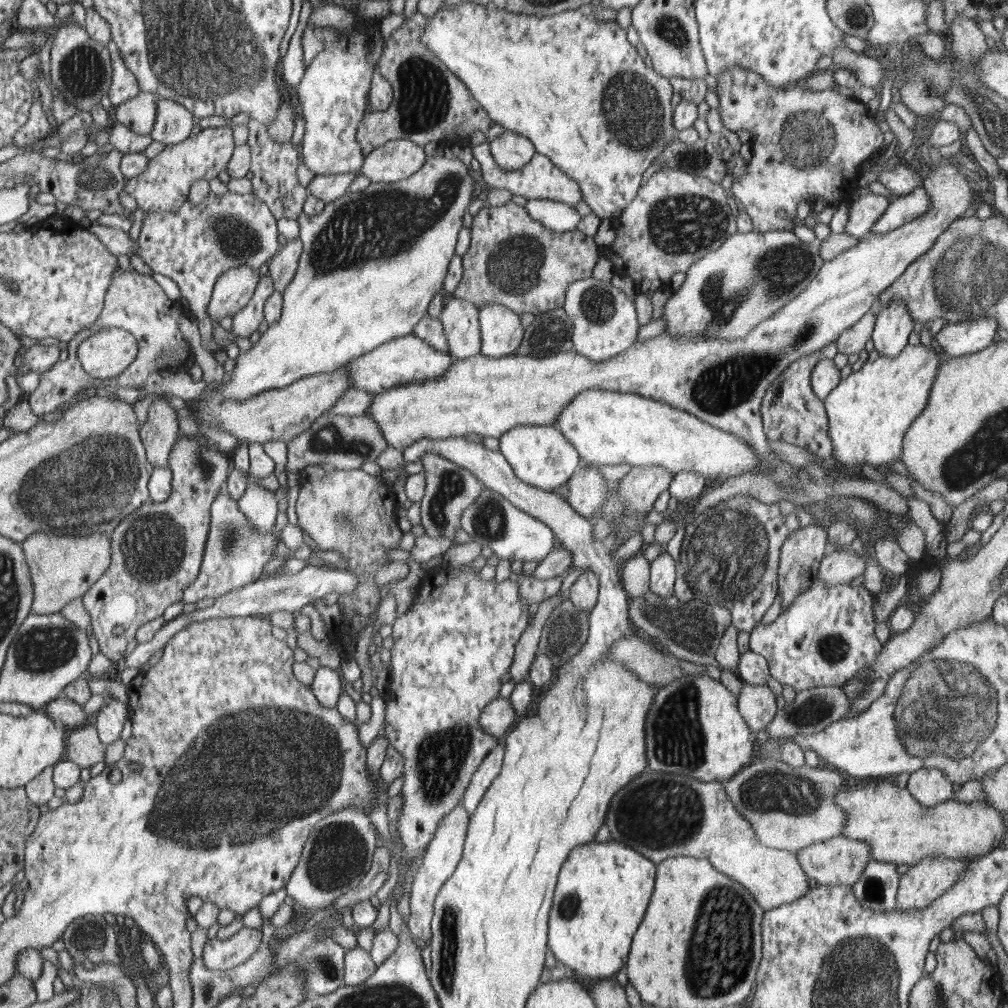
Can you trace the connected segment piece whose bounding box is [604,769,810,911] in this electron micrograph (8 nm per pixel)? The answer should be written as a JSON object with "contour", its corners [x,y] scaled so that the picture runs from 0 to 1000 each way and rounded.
{"contour":[[[643,763],[607,791],[599,818],[606,823],[608,834],[630,842],[639,850],[651,854],[651,857],[671,849],[687,849],[704,854],[714,866],[720,866],[726,873],[737,877],[749,889],[754,900],[758,900],[758,904],[791,894],[804,882],[802,871],[790,847],[757,838],[749,828],[744,814],[734,809],[733,803],[722,792],[720,777],[716,775],[688,774],[686,771],[672,769],[671,765],[653,766]]]}

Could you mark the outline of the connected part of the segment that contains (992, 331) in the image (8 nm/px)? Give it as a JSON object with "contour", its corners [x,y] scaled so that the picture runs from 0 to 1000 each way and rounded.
{"contour":[[[984,314],[942,320],[926,333],[927,342],[937,355],[961,352],[982,343],[990,326],[990,318]]]}

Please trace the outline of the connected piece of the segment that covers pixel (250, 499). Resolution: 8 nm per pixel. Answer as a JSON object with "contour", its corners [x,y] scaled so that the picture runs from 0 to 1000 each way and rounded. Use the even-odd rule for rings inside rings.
{"contour":[[[246,478],[244,488],[238,493],[236,500],[239,508],[256,527],[264,529],[273,522],[277,508],[273,487]]]}

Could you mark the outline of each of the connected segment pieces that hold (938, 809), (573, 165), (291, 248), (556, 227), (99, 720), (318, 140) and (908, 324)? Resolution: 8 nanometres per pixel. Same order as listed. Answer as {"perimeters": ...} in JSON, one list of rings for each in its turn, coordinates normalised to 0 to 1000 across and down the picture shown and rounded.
{"perimeters":[[[[879,774],[857,778],[853,784],[829,786],[827,795],[841,809],[839,819],[835,821],[833,828],[855,835],[860,834],[864,840],[865,852],[890,858],[902,857],[907,859],[913,853],[921,850],[952,853],[970,851],[993,840],[996,836],[996,827],[998,827],[996,806],[984,799],[973,795],[952,796],[947,792],[925,800],[915,799],[901,786],[900,782],[892,782],[890,779],[887,780],[885,776],[879,776]]],[[[455,2],[448,4],[448,8],[435,10],[429,16],[425,16],[425,24],[420,35],[419,43],[429,49],[433,58],[446,68],[466,88],[468,95],[479,104],[486,113],[488,119],[499,125],[501,129],[507,129],[516,134],[524,136],[531,144],[532,152],[546,156],[560,172],[563,172],[571,183],[575,185],[575,190],[579,192],[579,200],[583,202],[587,211],[597,218],[614,214],[627,200],[637,185],[637,173],[645,167],[649,157],[659,151],[659,147],[667,141],[667,101],[665,95],[667,85],[661,76],[655,75],[653,71],[645,69],[639,63],[639,58],[633,56],[631,48],[621,40],[621,32],[613,26],[610,20],[591,21],[584,12],[578,8],[560,11],[546,16],[530,16],[526,14],[500,12],[500,8],[486,5],[480,6],[470,2]]],[[[297,237],[288,238],[280,248],[276,248],[274,255],[266,259],[265,274],[273,280],[275,290],[281,292],[293,274],[300,246]]],[[[544,197],[523,198],[520,206],[528,216],[549,230],[560,231],[572,227],[576,218],[569,204]]],[[[108,693],[91,714],[98,734],[106,741],[120,732],[120,726],[129,707],[129,699],[118,693]]],[[[356,8],[349,11],[353,13],[351,15],[351,25],[332,30],[333,41],[325,43],[325,47],[310,59],[310,62],[304,66],[302,76],[300,76],[293,89],[299,113],[303,120],[302,135],[297,144],[299,159],[313,174],[353,172],[353,170],[358,170],[359,159],[361,159],[359,149],[357,149],[355,139],[353,139],[353,127],[355,127],[357,119],[363,113],[365,91],[368,91],[367,79],[369,79],[373,69],[367,66],[367,61],[365,61],[365,48],[367,48],[368,39],[368,34],[366,34],[367,19],[363,18],[356,11]]],[[[893,297],[883,298],[878,306],[868,311],[865,337],[868,346],[876,353],[891,354],[901,342],[907,317]]]]}

